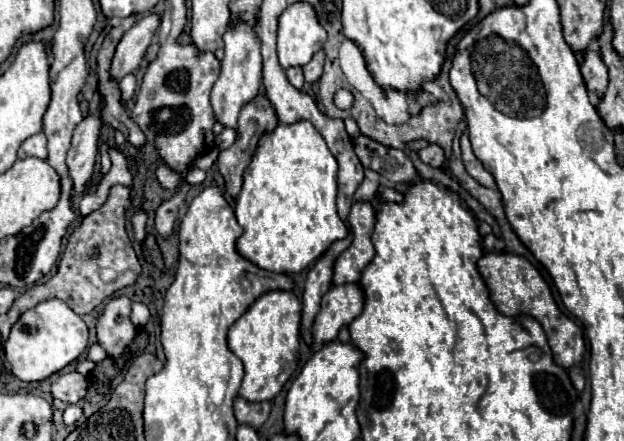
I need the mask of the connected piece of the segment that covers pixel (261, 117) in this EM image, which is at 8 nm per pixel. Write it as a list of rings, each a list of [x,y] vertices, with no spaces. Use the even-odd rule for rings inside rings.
[[[258,94],[258,96],[252,98],[248,104],[244,104],[244,108],[240,110],[238,126],[236,126],[236,132],[238,132],[236,142],[234,142],[230,148],[226,148],[226,150],[222,150],[222,152],[218,154],[218,170],[220,170],[220,174],[222,174],[224,180],[226,180],[226,190],[228,190],[230,196],[238,196],[238,192],[240,192],[240,188],[242,188],[242,180],[244,180],[242,174],[244,174],[244,170],[248,168],[252,156],[256,154],[260,136],[262,136],[262,134],[268,134],[268,132],[274,132],[274,130],[278,128],[278,124],[280,124],[280,120],[278,120],[278,116],[276,116],[276,110],[272,108],[270,100],[268,100],[264,94]]]

